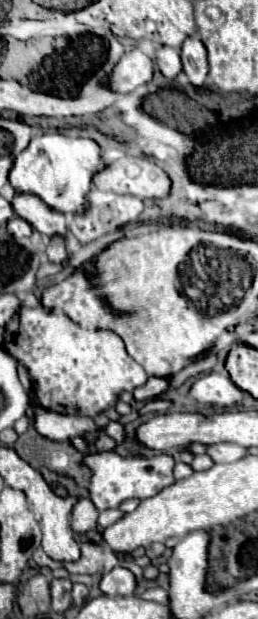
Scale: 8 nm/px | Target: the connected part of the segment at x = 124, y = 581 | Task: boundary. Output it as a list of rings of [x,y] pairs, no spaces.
[[[114,567],[110,573],[102,575],[100,589],[104,595],[134,595],[136,579],[124,567]]]

